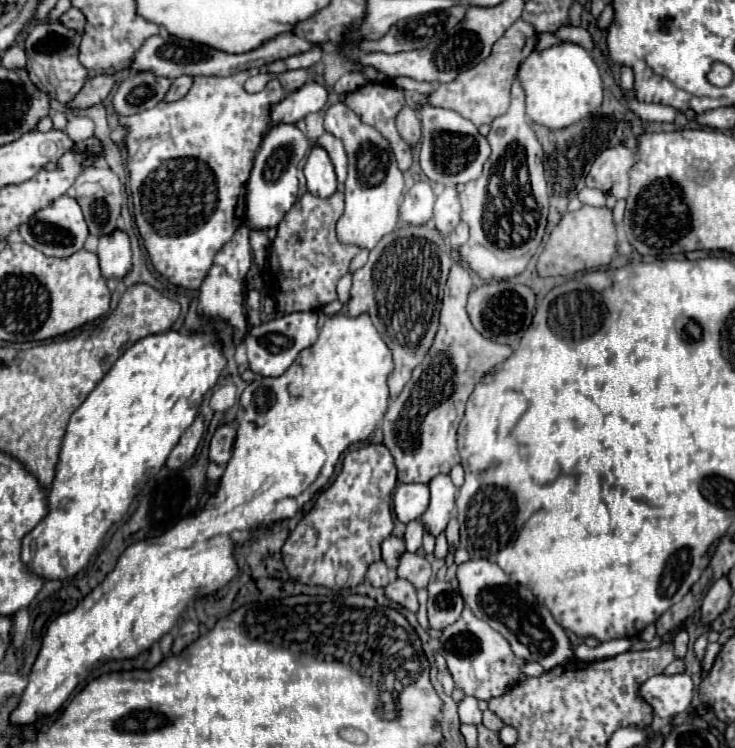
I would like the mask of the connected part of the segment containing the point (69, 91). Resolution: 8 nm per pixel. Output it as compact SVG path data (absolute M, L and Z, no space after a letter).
M61 21L37 23L27 35L25 51L29 77L41 91L45 91L51 99L57 99L59 103L71 103L77 91L81 91L81 87L85 87L85 83L89 81L89 71L85 71L79 61L79 45L81 33L65 27Z

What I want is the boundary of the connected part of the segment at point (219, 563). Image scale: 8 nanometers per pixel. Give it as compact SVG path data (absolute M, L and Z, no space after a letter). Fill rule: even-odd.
M333 315L325 321L317 341L303 349L295 363L277 379L259 377L247 385L239 399L237 411L237 439L233 455L225 467L217 491L209 497L197 515L183 517L177 525L159 537L143 539L129 545L119 557L115 569L99 583L73 611L57 617L43 639L39 657L31 669L29 685L23 691L21 703L11 713L13 725L27 725L35 715L51 715L63 707L73 689L97 667L111 659L131 659L149 651L165 633L169 633L179 617L187 611L193 599L207 597L223 589L237 573L237 543L231 539L233 531L249 531L259 527L273 527L285 519L295 517L301 507L319 493L333 477L333 467L345 449L353 443L367 441L379 427L389 405L387 377L393 373L393 355L369 315L349 317Z

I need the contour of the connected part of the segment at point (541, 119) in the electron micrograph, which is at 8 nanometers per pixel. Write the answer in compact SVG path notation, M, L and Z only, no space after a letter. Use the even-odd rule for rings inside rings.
M563 43L563 45L555 45L551 49L543 49L543 51L533 51L519 67L519 79L523 83L525 89L525 101L527 101L527 115L529 119L533 119L539 125L545 125L549 129L565 129L571 127L573 123L585 119L585 115L591 115L593 111L597 111L597 107L601 107L603 103L603 81L601 81L601 73L593 61L593 57L579 45L575 43Z

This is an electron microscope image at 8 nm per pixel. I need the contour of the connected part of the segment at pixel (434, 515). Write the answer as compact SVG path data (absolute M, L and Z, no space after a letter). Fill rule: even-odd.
M435 475L429 481L429 489L431 489L431 501L427 511L419 517L419 521L427 533L439 537L445 531L451 515L455 513L457 487L451 483L449 475Z

